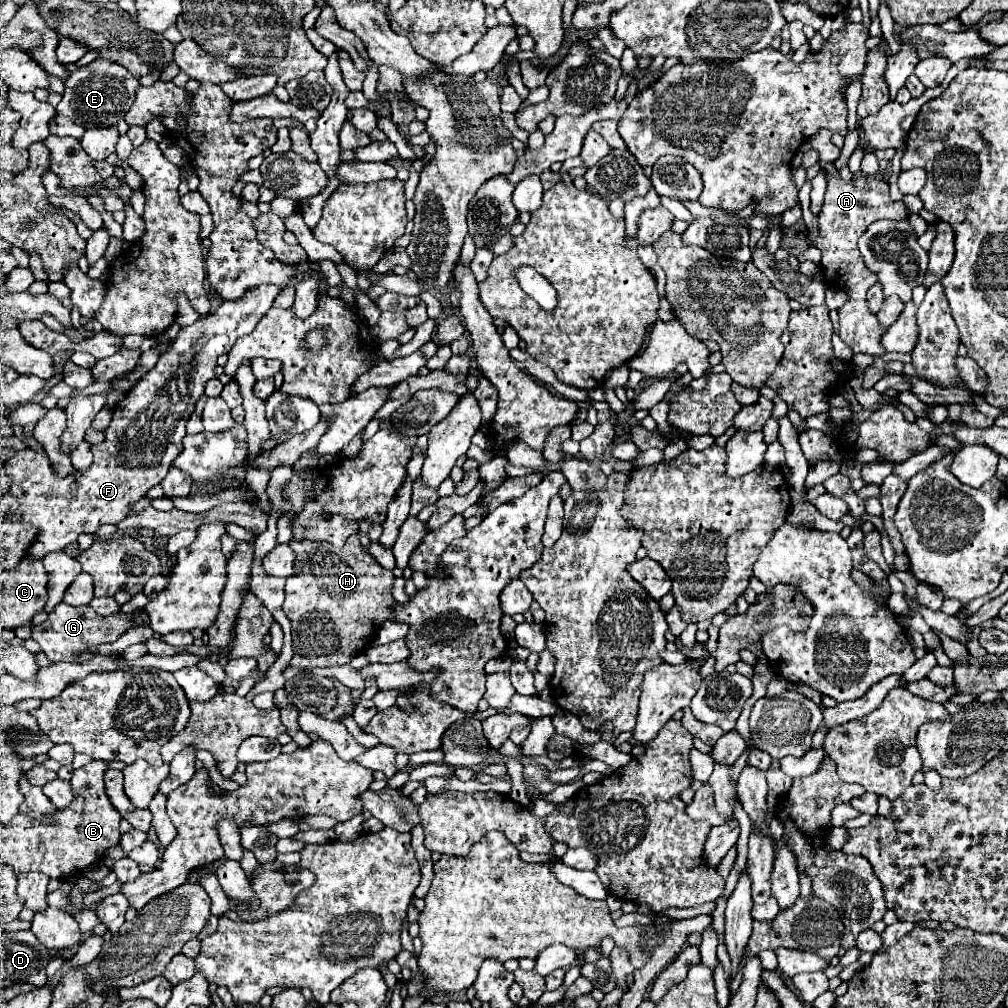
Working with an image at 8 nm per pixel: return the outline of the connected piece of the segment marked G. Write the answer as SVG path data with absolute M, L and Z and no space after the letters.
M60 603L52 613L48 613L48 619L36 627L32 627L32 639L40 643L42 651L46 657L56 663L56 661L68 661L74 663L78 661L82 651L92 651L96 653L100 643L112 643L116 641L122 633L126 633L130 627L138 627L134 621L134 613L116 613L116 615L96 615L96 611L90 605L84 607L72 607L66 603Z

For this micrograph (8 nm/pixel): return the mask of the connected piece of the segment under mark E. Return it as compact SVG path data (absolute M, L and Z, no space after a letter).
M98 57L90 65L76 69L66 79L64 85L66 85L66 91L62 95L62 101L56 107L58 115L70 117L72 121L88 129L88 127L114 127L130 109L136 97L136 87L140 83L138 83L138 77L132 75L128 69L124 69L120 63Z

